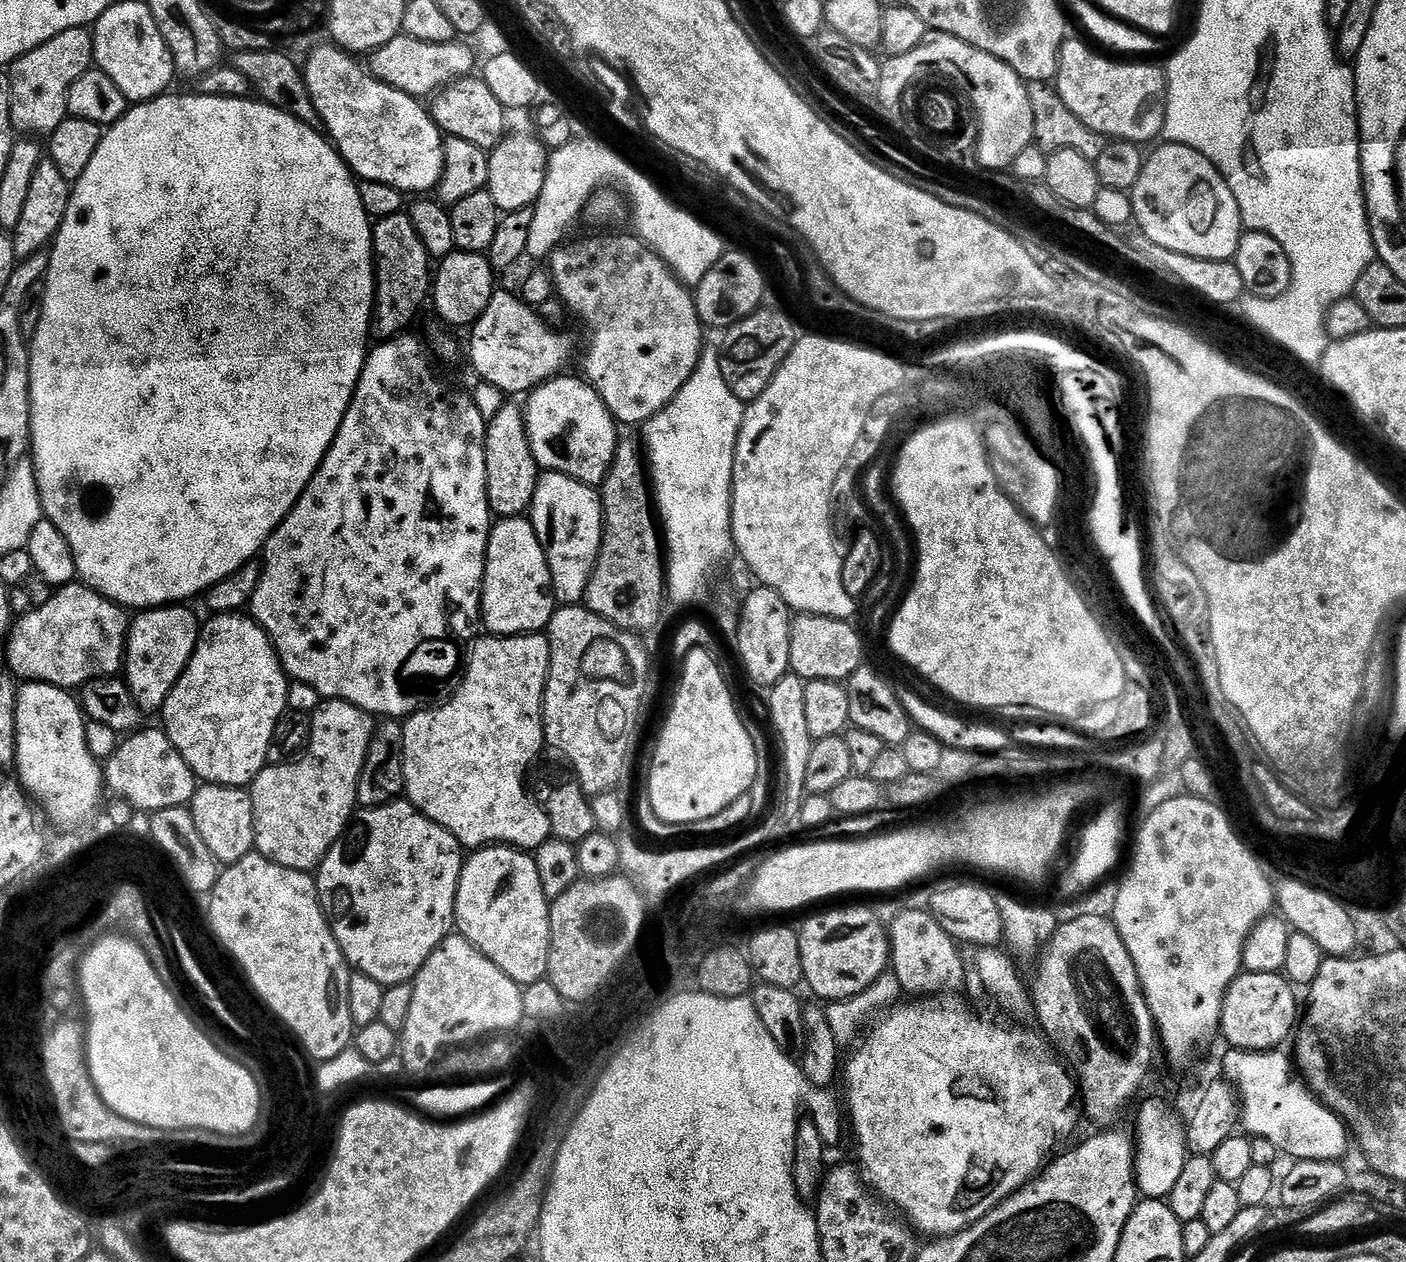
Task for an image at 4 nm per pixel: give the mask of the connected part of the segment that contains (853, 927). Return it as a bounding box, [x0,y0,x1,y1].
[798,908,890,1002]

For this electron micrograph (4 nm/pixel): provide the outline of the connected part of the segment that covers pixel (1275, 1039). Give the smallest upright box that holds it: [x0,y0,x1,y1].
[1218,971,1298,1052]

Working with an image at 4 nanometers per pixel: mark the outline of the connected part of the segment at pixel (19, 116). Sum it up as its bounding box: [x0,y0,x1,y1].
[8,28,93,138]

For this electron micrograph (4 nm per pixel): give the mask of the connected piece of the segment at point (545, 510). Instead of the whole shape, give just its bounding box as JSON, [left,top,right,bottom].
[530,471,604,605]

